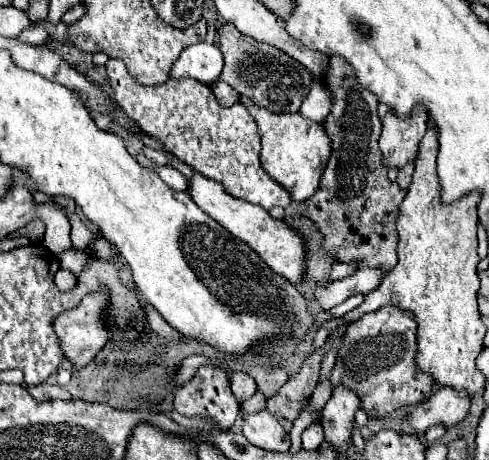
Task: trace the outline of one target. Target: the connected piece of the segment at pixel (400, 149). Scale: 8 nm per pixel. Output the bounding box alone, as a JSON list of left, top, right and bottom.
[378,109,426,169]

